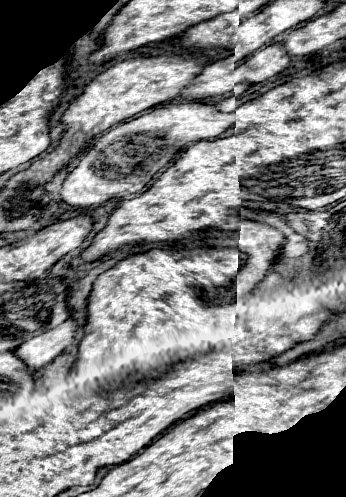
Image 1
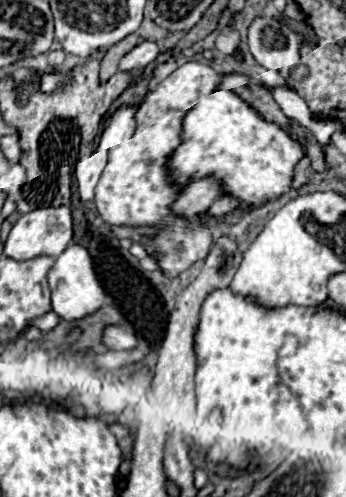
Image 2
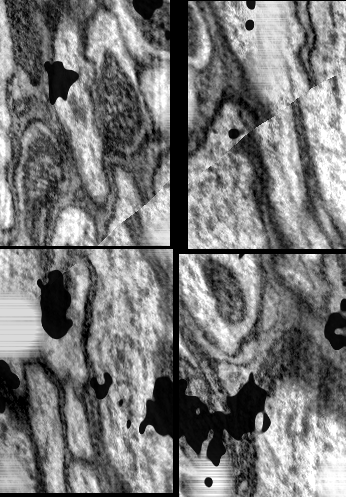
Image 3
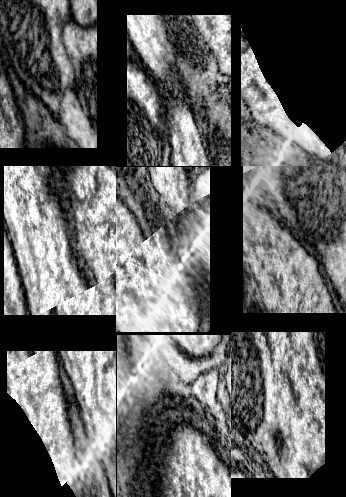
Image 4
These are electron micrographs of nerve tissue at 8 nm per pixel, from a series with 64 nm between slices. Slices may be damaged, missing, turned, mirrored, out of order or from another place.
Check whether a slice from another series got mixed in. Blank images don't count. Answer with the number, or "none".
2

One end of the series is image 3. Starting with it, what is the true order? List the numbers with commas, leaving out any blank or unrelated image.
3, 1, 4

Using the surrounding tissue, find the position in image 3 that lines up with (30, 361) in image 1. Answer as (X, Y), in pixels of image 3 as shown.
(157, 76)

